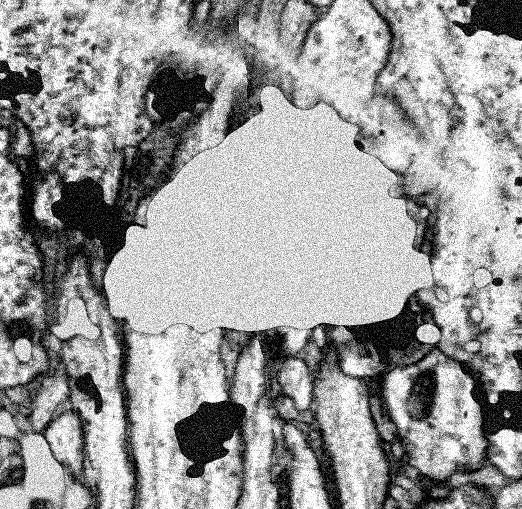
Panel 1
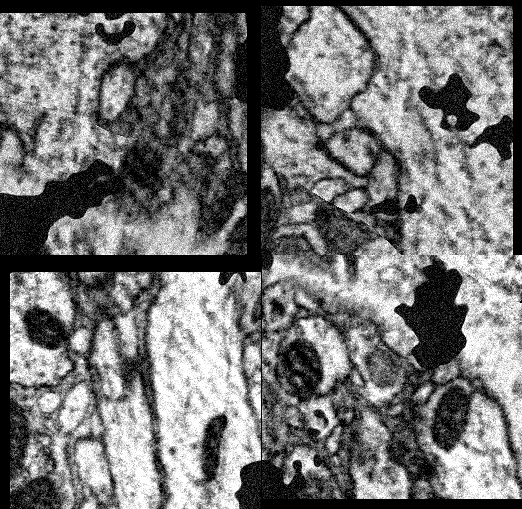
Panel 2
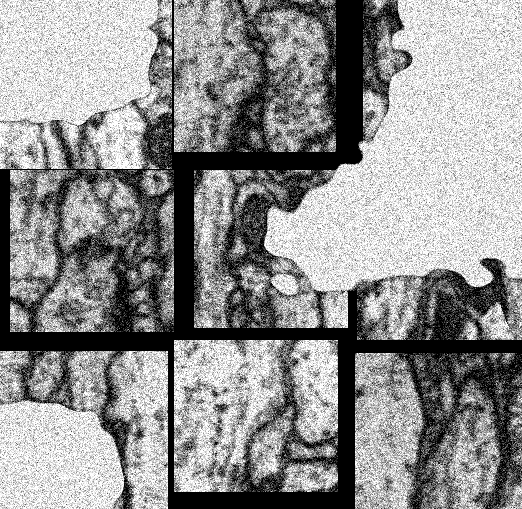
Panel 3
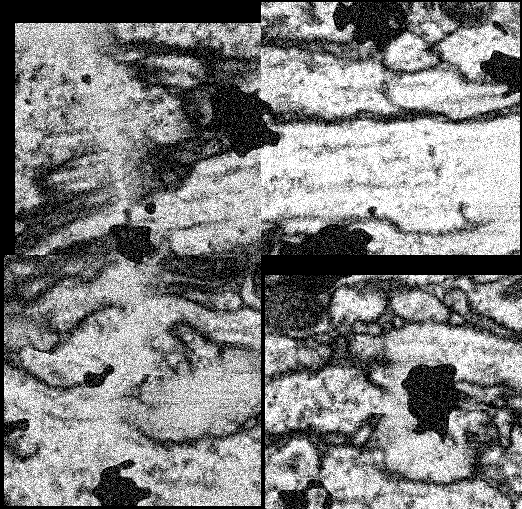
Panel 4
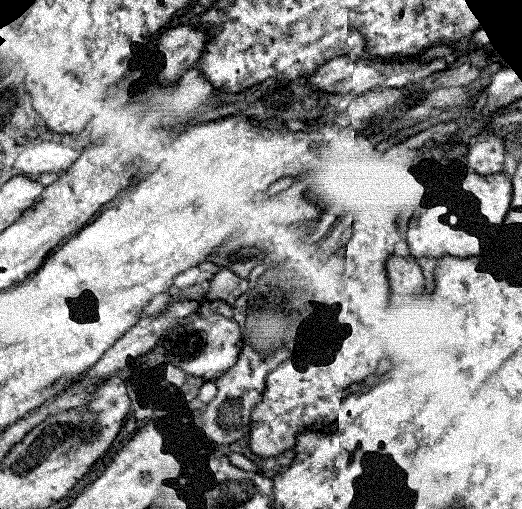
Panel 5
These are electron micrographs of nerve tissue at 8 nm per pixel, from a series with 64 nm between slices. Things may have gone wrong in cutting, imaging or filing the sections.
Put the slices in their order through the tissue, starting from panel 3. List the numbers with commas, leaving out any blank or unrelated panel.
3, 4, 1, 5, 2

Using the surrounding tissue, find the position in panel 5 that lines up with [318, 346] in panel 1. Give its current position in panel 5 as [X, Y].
[210, 378]

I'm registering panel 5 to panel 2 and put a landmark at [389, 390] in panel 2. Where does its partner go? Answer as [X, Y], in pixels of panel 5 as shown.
[215, 433]

